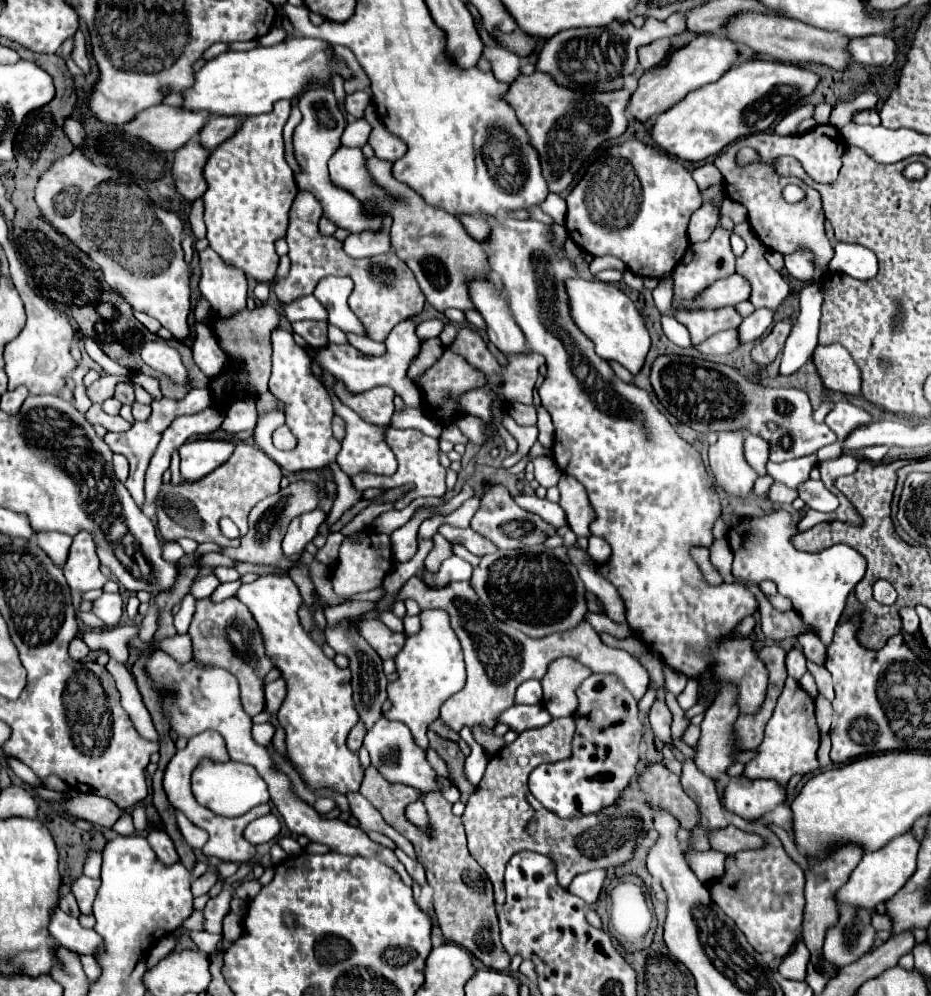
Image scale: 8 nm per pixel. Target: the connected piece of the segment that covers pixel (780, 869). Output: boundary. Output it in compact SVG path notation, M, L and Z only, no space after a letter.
M733 816L733 824L741 830L757 830L757 834L765 834L769 846L765 846L765 850L741 850L741 854L729 854L725 858L723 874L711 880L707 888L713 902L717 902L717 906L737 924L759 954L769 952L775 958L785 958L797 940L797 930L803 922L805 898L801 890L805 886L805 872L789 858L777 834L771 832L769 820L761 818L747 822Z

